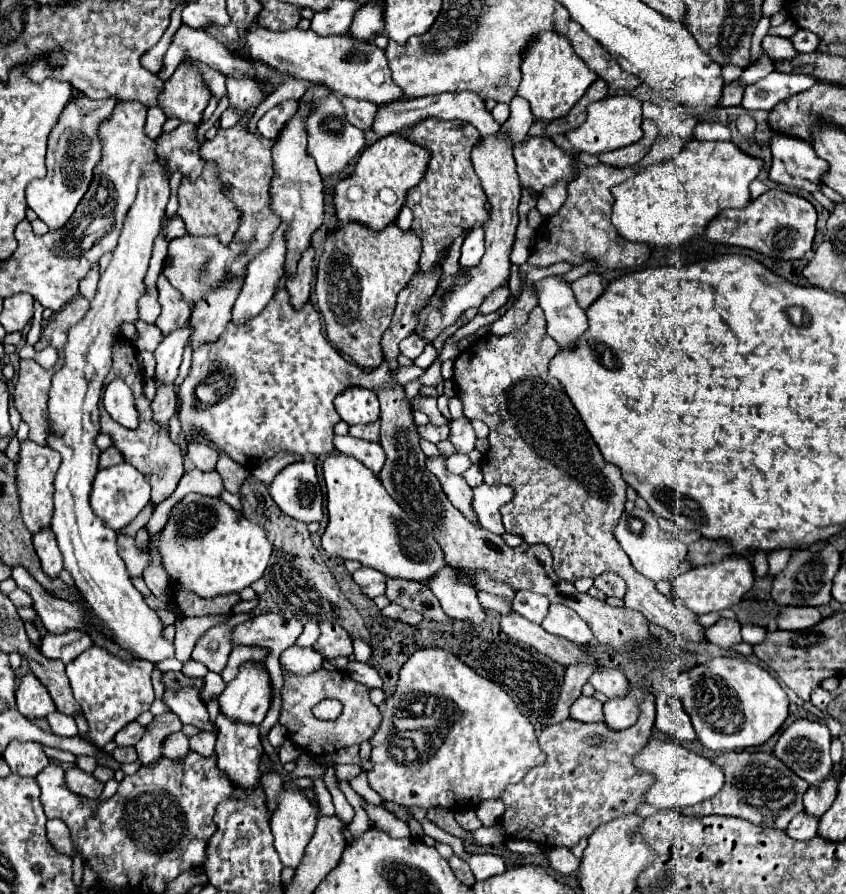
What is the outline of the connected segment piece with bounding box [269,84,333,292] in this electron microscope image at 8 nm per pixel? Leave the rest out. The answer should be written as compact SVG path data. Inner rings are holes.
M311 84L311 88L299 100L295 116L289 118L289 122L283 126L283 130L279 132L275 146L271 150L273 152L273 170L275 170L275 176L271 180L271 192L269 192L271 194L271 210L277 214L277 218L283 224L287 224L287 232L285 232L287 254L285 254L285 264L283 264L283 276L277 282L275 292L287 288L289 276L293 276L297 272L297 262L311 244L311 234L323 224L323 212L325 212L323 182L317 172L317 166L313 164L313 160L309 160L309 156L305 152L305 148L307 148L305 122L307 122L309 114L315 110L315 104L331 94L333 94L333 90L329 86Z

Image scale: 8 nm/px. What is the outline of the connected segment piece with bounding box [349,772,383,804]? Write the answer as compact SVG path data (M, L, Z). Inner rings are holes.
M361 772L357 778L353 778L351 782L351 788L357 792L357 794L361 794L367 802L371 802L371 804L383 804L383 798L381 796L377 796L371 788L369 788L369 784L367 784L367 780L365 780L365 772Z

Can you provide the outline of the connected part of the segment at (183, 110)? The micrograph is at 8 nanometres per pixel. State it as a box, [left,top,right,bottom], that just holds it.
[157,64,211,124]

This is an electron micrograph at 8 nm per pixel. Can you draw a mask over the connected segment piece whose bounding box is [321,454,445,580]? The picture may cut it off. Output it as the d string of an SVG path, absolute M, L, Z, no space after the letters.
M329 454L323 462L327 486L329 524L321 538L327 554L343 560L357 560L385 576L405 580L429 580L443 564L443 552L427 532L417 532L419 524L389 496L375 472L345 454Z

